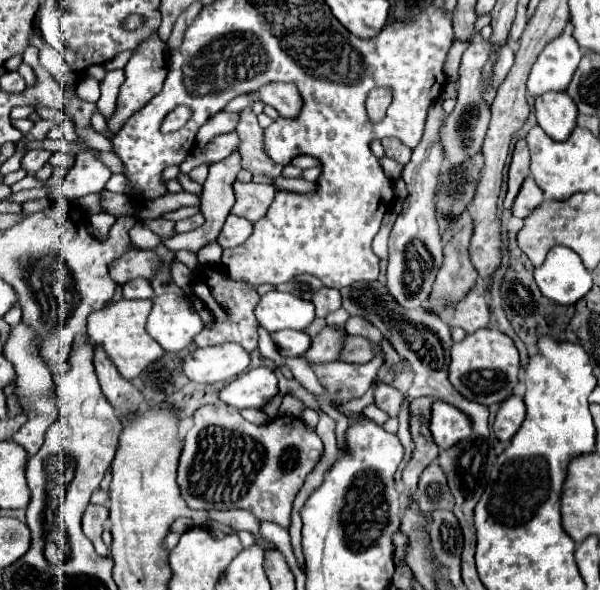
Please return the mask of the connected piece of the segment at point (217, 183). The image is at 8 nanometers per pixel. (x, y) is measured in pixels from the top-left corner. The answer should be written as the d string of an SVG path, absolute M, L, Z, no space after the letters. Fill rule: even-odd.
M236 149L236 153L228 155L226 159L210 165L210 173L208 173L208 179L204 183L204 193L202 193L202 199L200 199L200 211L204 215L204 225L200 229L194 229L194 231L188 231L188 233L180 233L180 235L174 235L174 237L168 237L164 239L162 243L172 249L174 253L180 251L180 249L186 249L186 251L192 251L192 253L198 253L204 245L216 241L232 205L234 205L234 191L232 191L232 183L236 181L236 173L240 171L240 151Z

